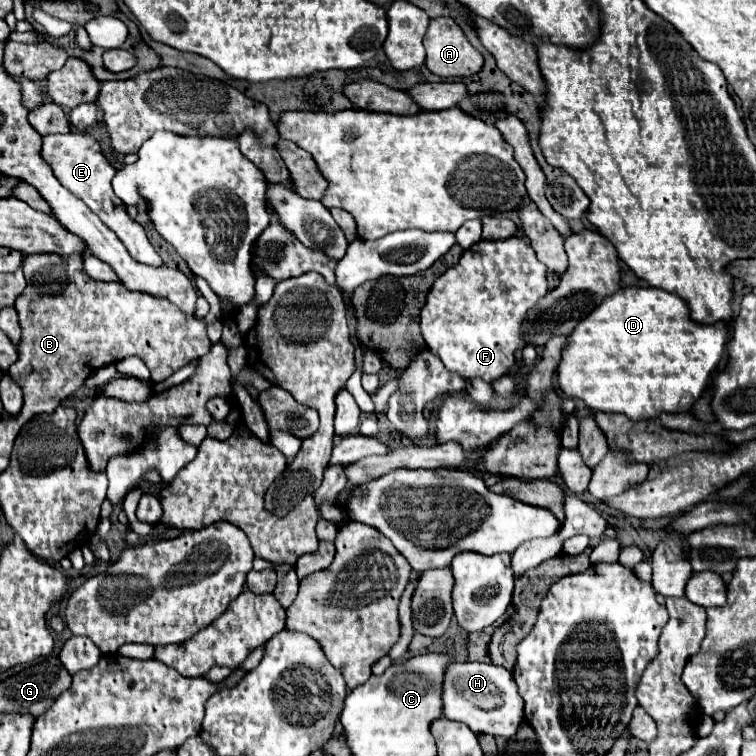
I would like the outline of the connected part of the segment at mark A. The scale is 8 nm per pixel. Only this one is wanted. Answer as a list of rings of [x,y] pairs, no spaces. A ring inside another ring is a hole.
[[[436,17],[424,35],[426,67],[440,77],[468,77],[480,71],[484,59],[468,43],[452,17]]]

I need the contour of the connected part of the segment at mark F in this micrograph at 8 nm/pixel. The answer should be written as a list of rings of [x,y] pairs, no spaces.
[[[520,237],[504,241],[478,241],[464,251],[458,265],[446,269],[432,285],[426,305],[420,313],[420,329],[426,347],[440,357],[444,367],[458,373],[462,379],[484,379],[486,383],[498,381],[514,365],[514,353],[526,345],[522,323],[528,313],[546,293],[546,265],[536,259],[532,245]]]

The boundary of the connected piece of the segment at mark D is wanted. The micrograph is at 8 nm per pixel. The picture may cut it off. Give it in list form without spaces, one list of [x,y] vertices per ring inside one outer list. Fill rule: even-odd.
[[[624,287],[608,297],[592,315],[588,315],[570,335],[570,343],[562,353],[558,367],[558,385],[568,397],[582,399],[590,409],[604,413],[622,413],[632,421],[660,421],[662,413],[688,413],[704,395],[712,369],[724,355],[730,329],[724,321],[716,325],[696,323],[684,299],[664,289]]]

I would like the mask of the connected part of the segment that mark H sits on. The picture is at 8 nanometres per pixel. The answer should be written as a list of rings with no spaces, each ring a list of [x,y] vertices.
[[[450,663],[444,671],[442,703],[444,717],[466,723],[476,735],[492,733],[494,737],[500,735],[504,739],[510,739],[516,733],[518,725],[524,721],[524,701],[518,695],[512,673],[492,663]]]

